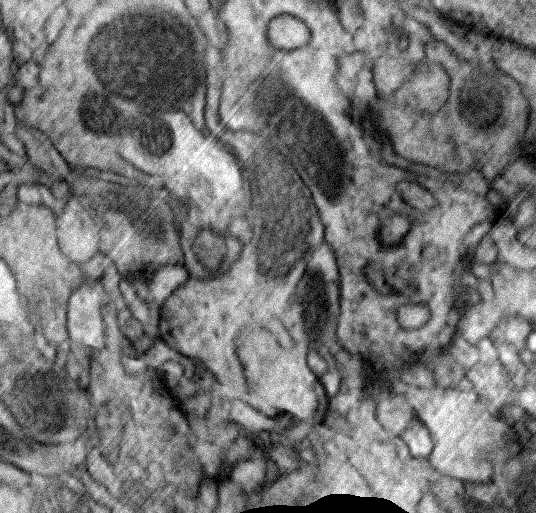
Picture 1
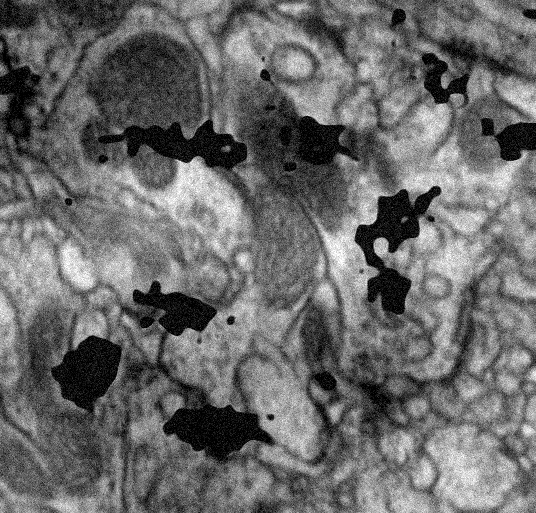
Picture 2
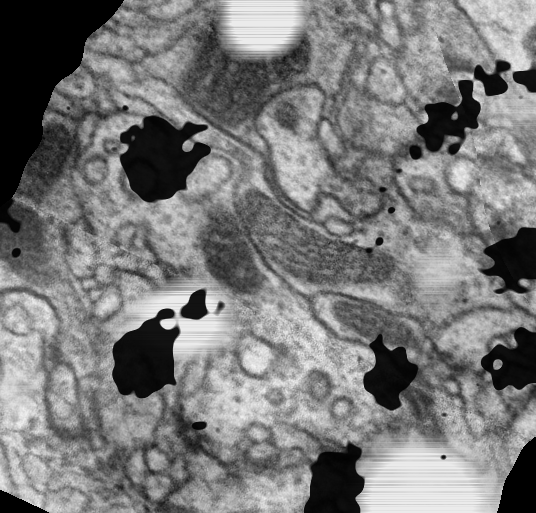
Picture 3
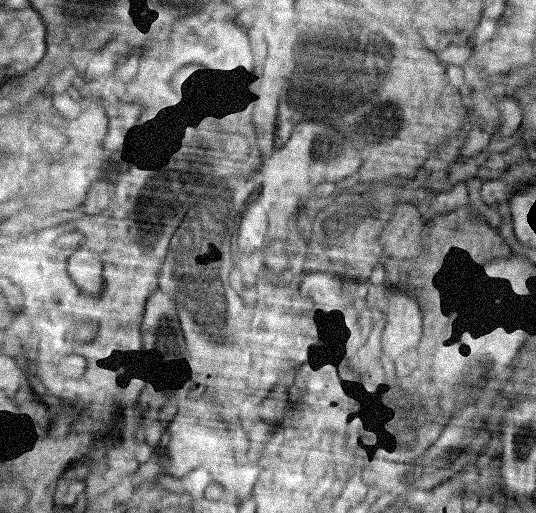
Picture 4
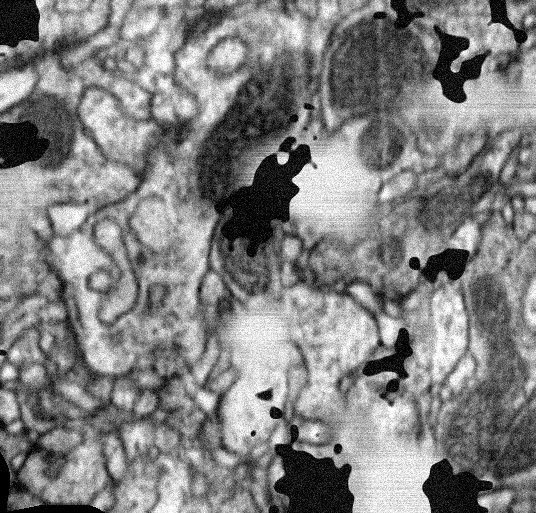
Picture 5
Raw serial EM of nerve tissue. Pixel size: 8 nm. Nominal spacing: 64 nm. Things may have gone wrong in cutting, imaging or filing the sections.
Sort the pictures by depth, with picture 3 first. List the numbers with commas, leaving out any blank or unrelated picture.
3, 4, 1, 2, 5

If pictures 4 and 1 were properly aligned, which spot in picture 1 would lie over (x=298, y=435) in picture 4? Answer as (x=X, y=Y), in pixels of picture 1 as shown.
(x=155, y=413)

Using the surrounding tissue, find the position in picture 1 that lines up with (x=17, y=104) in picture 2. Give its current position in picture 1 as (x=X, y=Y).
(x=14, y=74)

